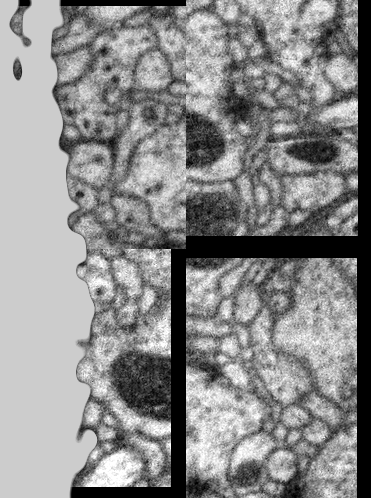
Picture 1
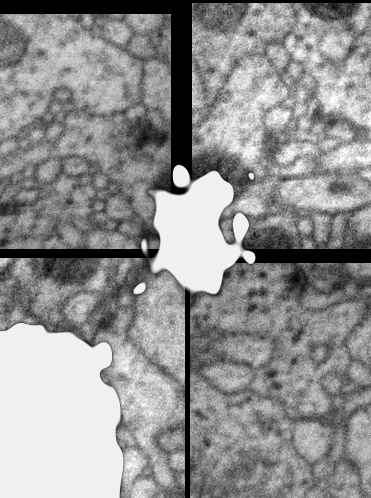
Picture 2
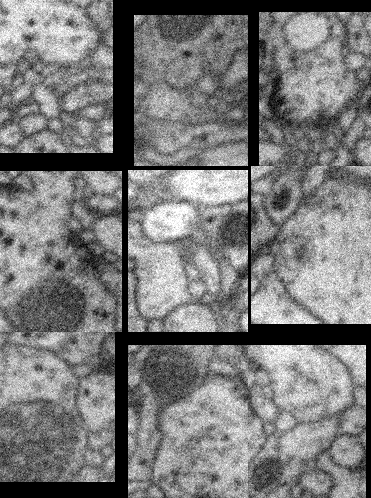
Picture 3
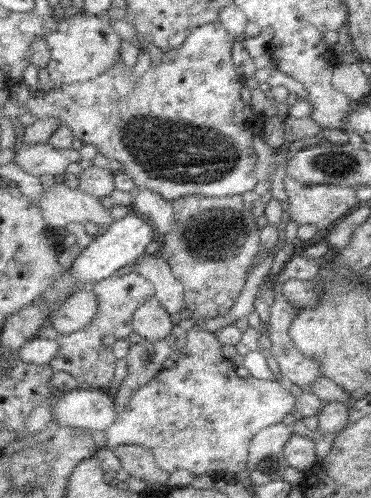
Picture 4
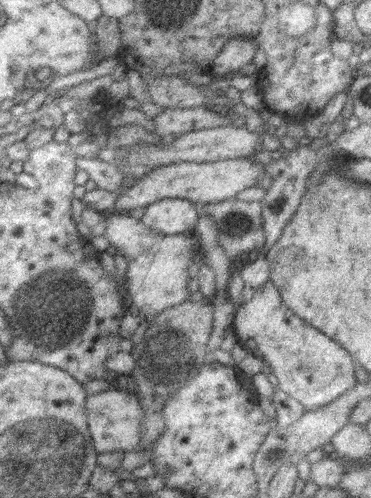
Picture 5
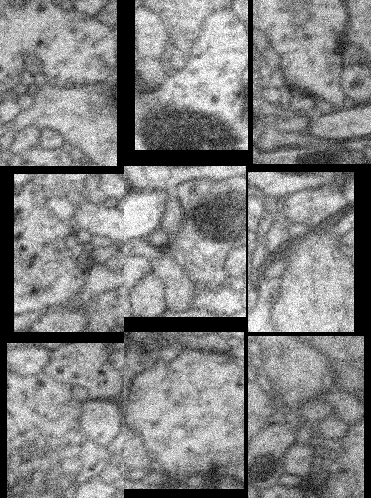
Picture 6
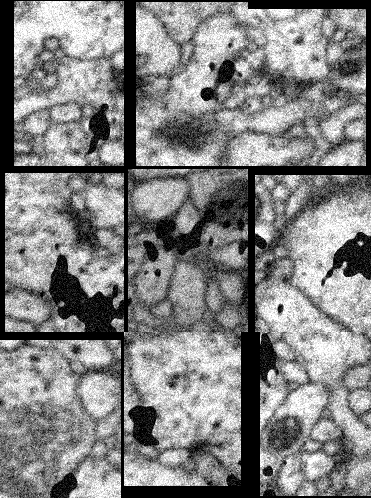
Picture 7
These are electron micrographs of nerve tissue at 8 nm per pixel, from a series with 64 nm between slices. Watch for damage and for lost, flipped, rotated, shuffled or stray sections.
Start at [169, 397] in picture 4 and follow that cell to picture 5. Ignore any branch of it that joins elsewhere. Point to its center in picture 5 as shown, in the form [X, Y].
[215, 430]

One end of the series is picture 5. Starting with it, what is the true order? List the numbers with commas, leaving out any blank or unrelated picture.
5, 3, 7, 2, 6, 1, 4

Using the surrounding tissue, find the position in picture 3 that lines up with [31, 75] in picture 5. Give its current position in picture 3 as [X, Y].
[20, 61]

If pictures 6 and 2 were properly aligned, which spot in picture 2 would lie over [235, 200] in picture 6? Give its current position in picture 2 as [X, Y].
[273, 239]

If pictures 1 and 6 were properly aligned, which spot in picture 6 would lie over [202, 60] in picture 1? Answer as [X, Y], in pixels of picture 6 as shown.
[221, 57]

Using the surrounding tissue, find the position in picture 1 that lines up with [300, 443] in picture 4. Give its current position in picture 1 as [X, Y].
[280, 453]

